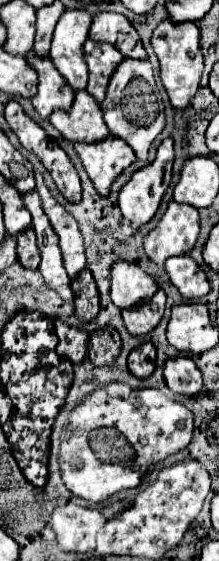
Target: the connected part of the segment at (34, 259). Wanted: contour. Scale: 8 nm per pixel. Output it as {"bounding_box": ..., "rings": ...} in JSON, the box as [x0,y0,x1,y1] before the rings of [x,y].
{"bounding_box":[17,227,39,269],"rings":[[[31,227],[17,235],[17,259],[27,269],[39,267],[39,249],[35,243],[35,231]]]}

